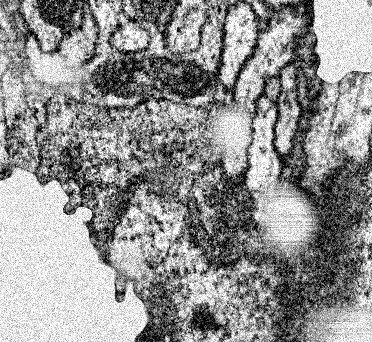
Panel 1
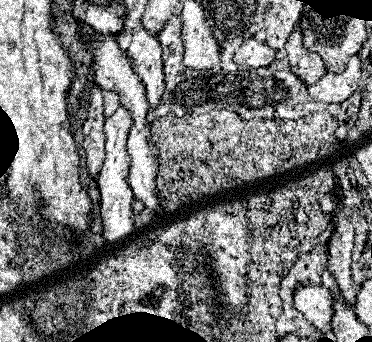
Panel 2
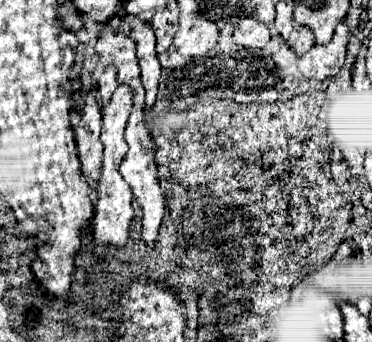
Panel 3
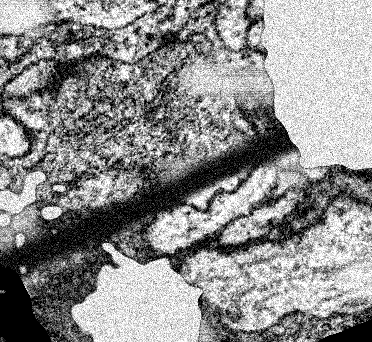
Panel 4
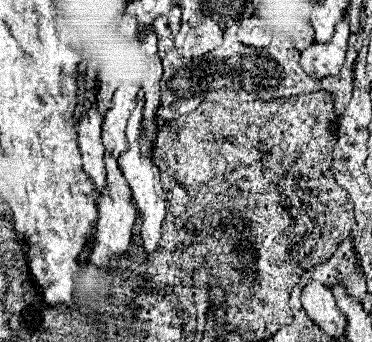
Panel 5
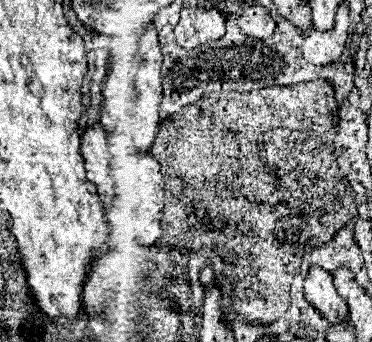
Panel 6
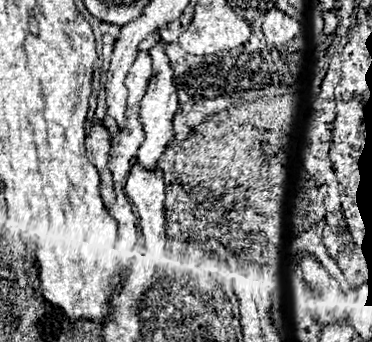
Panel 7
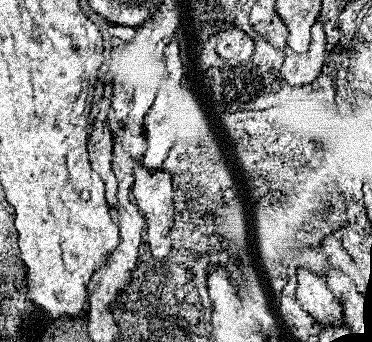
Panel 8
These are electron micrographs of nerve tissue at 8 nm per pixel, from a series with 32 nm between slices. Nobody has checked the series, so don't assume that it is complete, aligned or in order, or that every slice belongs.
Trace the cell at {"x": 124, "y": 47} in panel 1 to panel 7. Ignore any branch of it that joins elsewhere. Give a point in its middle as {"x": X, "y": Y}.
{"x": 278, "y": 28}

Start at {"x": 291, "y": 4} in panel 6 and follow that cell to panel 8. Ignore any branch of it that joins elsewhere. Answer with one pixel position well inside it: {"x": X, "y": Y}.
{"x": 264, "y": 19}

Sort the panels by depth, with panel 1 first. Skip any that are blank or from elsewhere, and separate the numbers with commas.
1, 2, 4, 3, 5, 6, 8, 7

